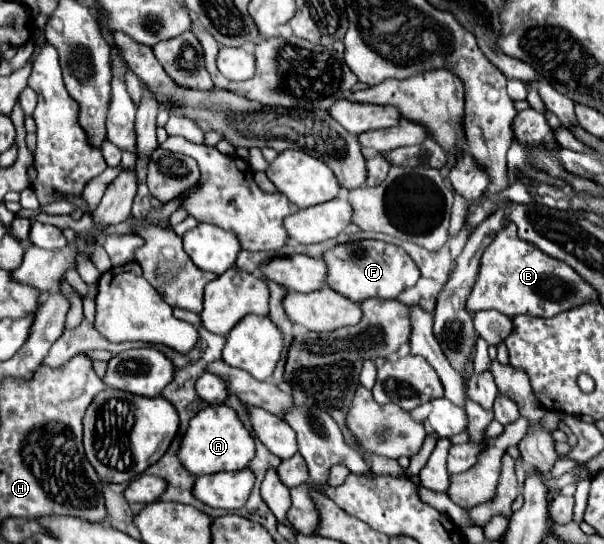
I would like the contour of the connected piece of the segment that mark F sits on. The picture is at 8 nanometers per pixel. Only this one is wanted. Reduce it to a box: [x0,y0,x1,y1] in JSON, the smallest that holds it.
[323,240,421,302]

